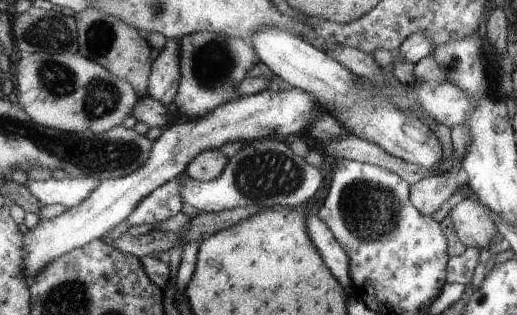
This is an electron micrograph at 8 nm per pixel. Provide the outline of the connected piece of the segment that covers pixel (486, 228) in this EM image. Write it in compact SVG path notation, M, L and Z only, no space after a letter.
M464 199L450 211L451 224L461 243L479 250L487 248L497 234L490 211L479 201Z

